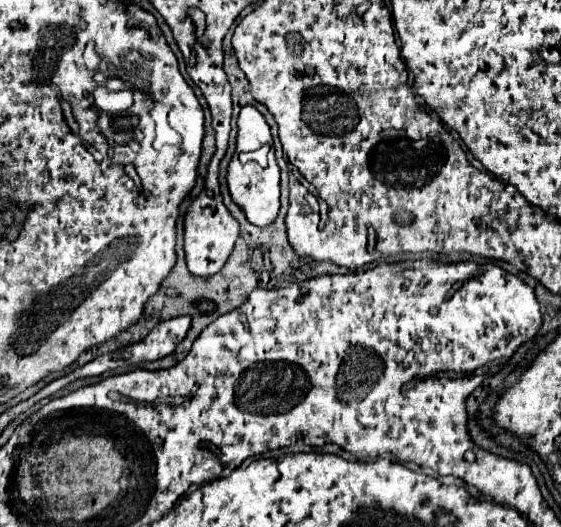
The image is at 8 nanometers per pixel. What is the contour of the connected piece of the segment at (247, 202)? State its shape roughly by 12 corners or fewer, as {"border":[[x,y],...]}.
{"border":[[231,159],[233,201],[249,223],[267,227],[279,213],[279,167]]}

